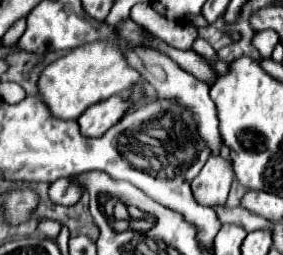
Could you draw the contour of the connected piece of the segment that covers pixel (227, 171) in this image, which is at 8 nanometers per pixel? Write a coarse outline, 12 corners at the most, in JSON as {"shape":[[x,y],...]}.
{"shape":[[209,157],[191,183],[195,201],[207,207],[227,201],[231,165]]}

